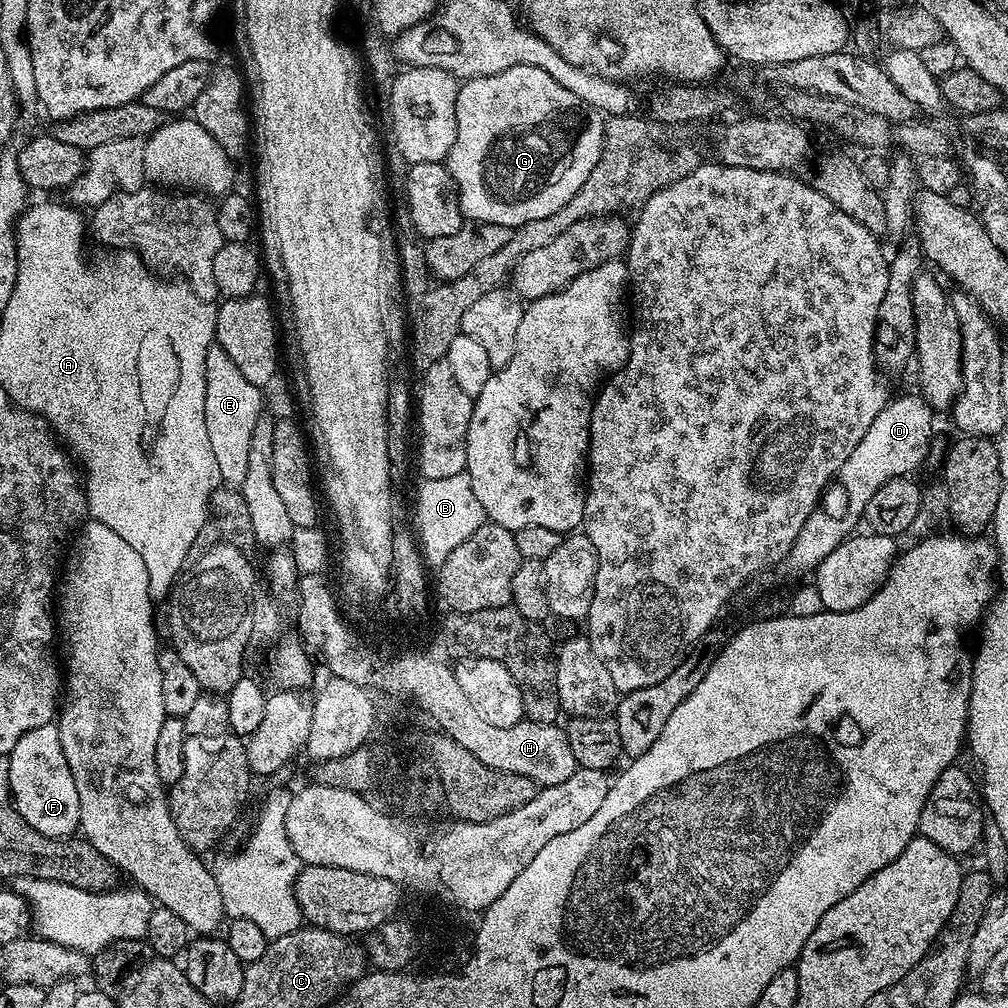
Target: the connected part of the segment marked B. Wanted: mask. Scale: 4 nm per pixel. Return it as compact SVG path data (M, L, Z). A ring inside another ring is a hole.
M464 472L454 474L454 478L421 479L416 492L416 528L418 547L427 563L439 566L450 558L450 552L462 546L474 530L486 523L482 502L474 494L474 486Z

